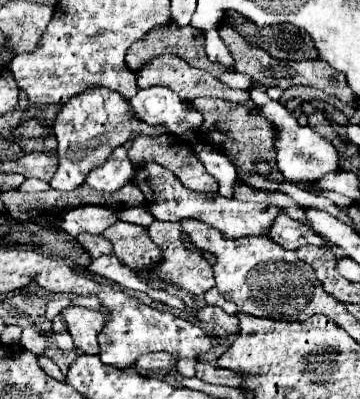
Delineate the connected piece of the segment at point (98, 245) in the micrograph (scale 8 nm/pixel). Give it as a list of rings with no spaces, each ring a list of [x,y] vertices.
[[[80,234],[80,238],[76,238],[84,250],[90,254],[90,258],[98,258],[100,254],[112,254],[112,244],[104,238],[104,236],[94,236],[94,234]]]

